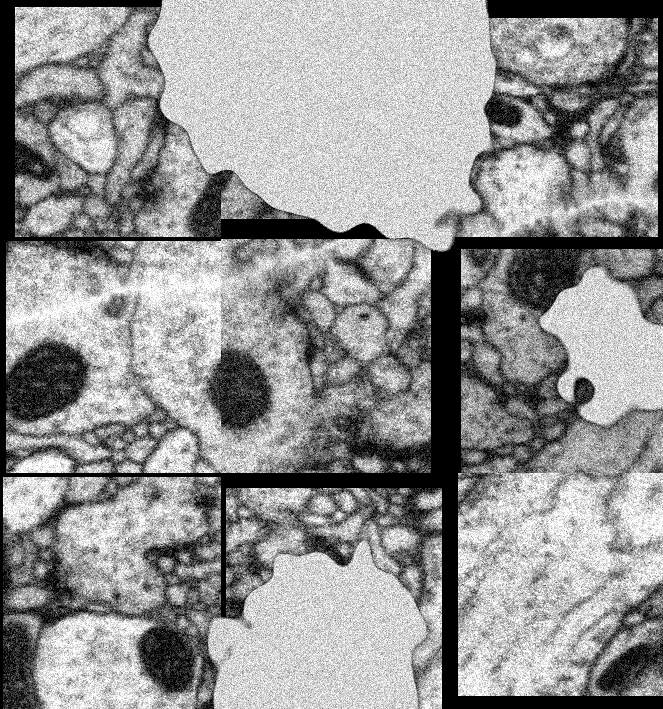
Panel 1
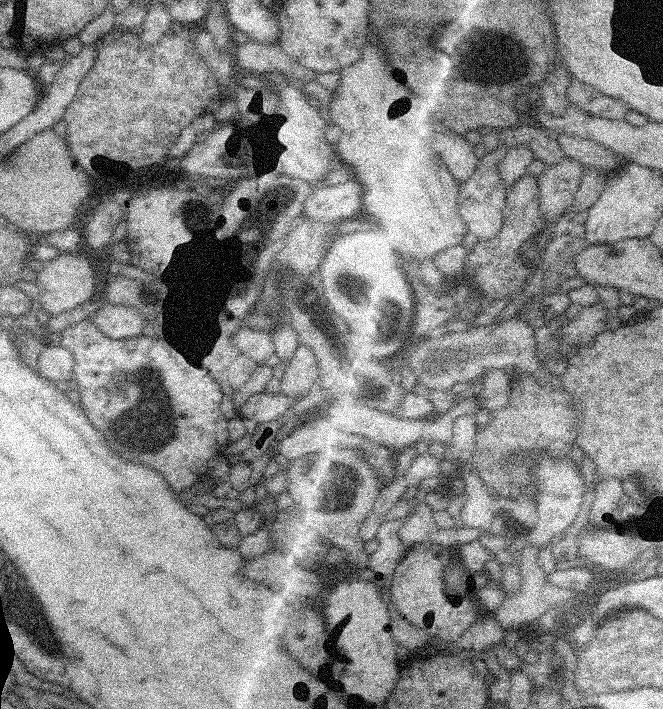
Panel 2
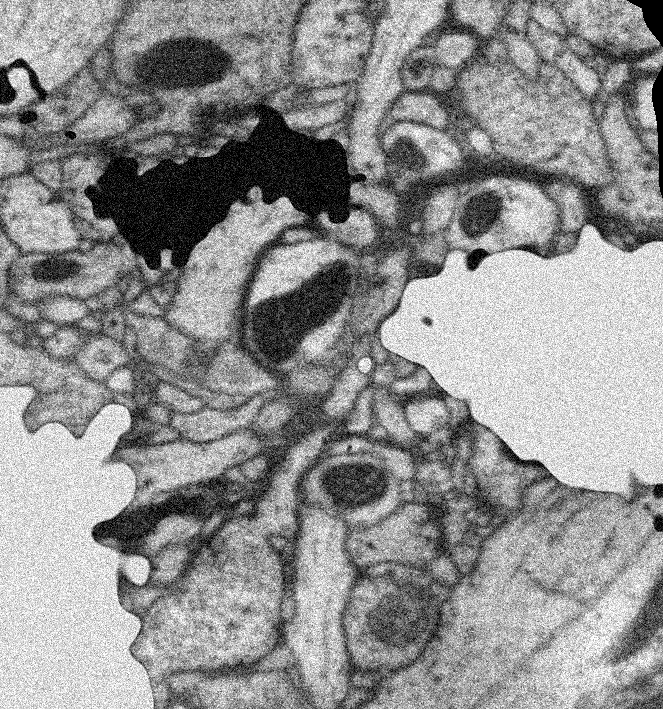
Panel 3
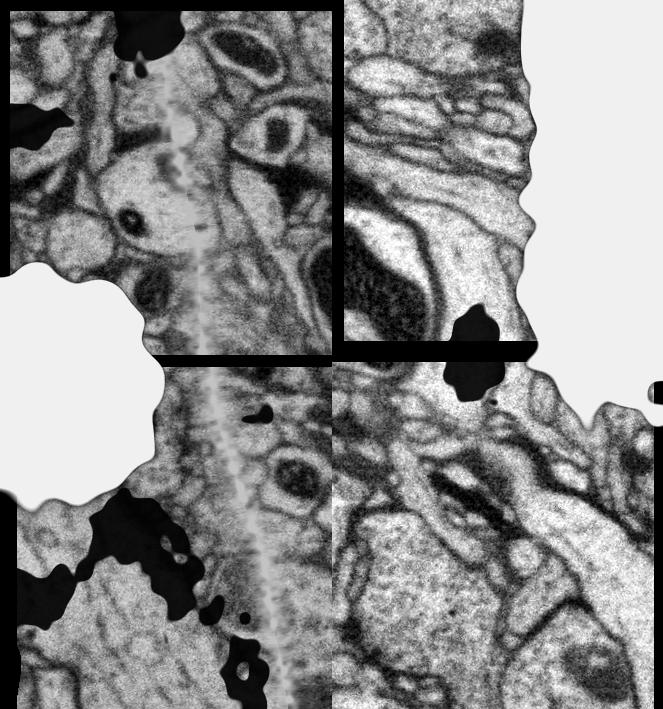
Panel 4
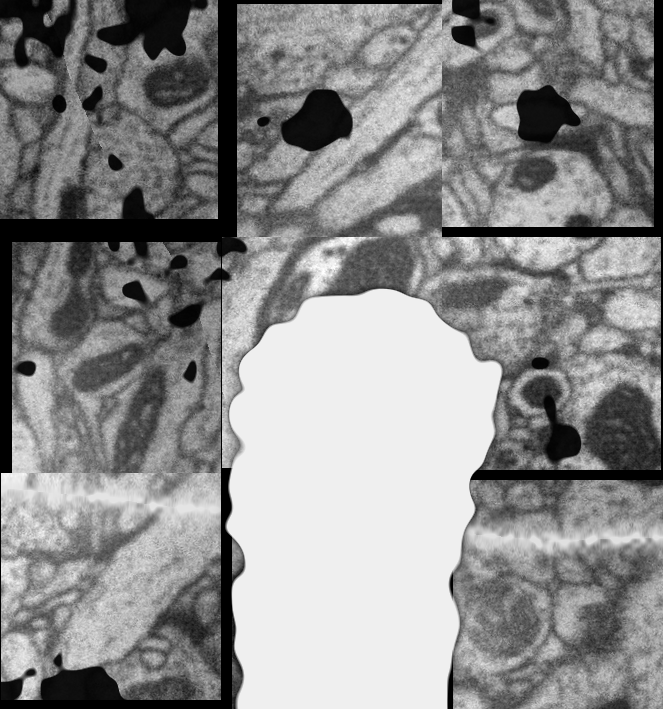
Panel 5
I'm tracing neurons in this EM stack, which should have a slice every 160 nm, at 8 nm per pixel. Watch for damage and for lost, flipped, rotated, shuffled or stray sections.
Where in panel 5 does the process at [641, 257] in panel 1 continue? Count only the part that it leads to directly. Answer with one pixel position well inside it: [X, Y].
[635, 311]

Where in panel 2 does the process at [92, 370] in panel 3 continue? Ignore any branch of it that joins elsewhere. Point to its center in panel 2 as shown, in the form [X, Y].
[591, 320]

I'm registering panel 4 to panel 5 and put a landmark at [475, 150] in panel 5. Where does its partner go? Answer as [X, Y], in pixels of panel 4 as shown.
[226, 164]

